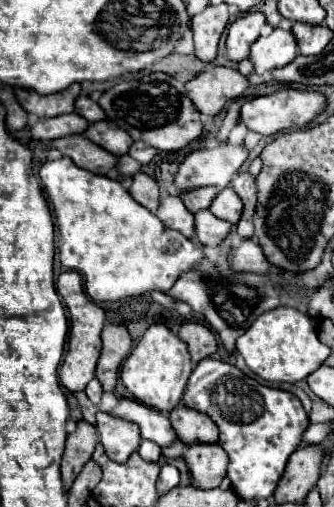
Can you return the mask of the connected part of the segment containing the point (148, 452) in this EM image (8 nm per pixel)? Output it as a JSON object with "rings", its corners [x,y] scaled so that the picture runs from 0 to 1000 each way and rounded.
{"rings":[[[422,870],[422,882],[410,890],[434,909],[470,909],[482,901],[482,882],[458,870]]]}

